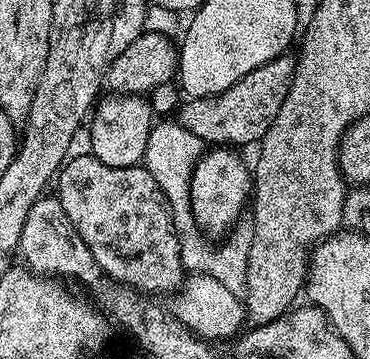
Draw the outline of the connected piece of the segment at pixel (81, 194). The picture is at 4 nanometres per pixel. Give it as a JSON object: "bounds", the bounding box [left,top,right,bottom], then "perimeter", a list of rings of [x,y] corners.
{"bounds":[57,155,185,295],"perimeter":[[[94,155],[86,156],[72,156],[59,170],[57,196],[73,227],[92,252],[93,259],[113,282],[122,283],[143,295],[174,294],[185,280],[183,247],[181,234],[175,227],[175,219],[171,216],[161,187],[157,187],[153,175],[142,164],[109,167]]]}

